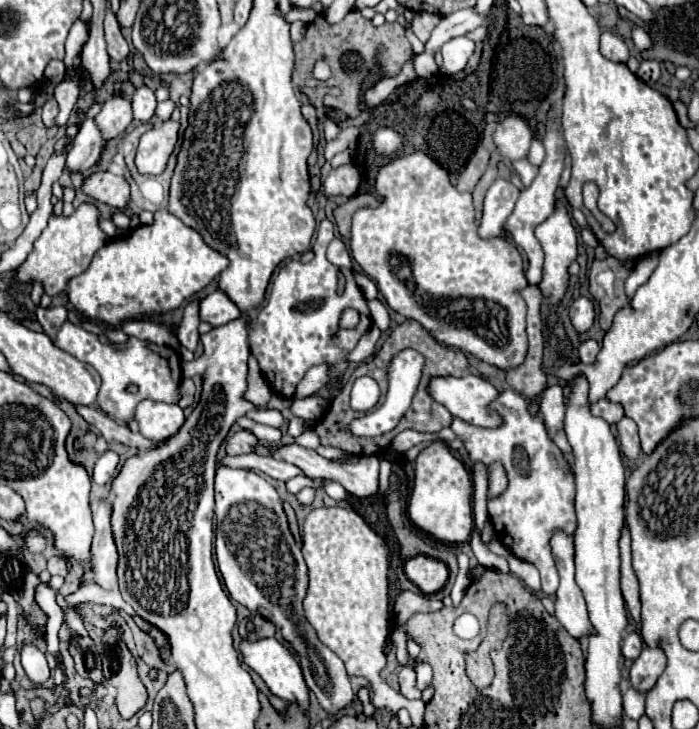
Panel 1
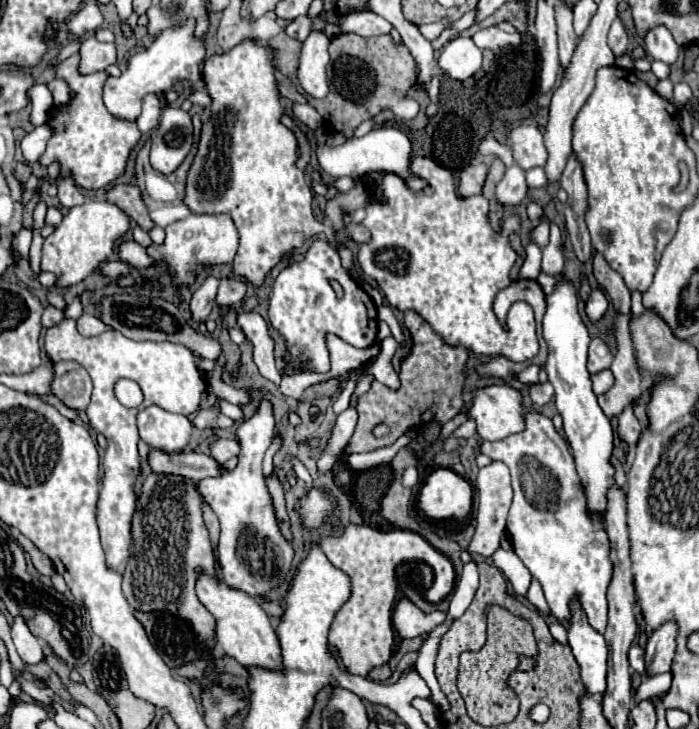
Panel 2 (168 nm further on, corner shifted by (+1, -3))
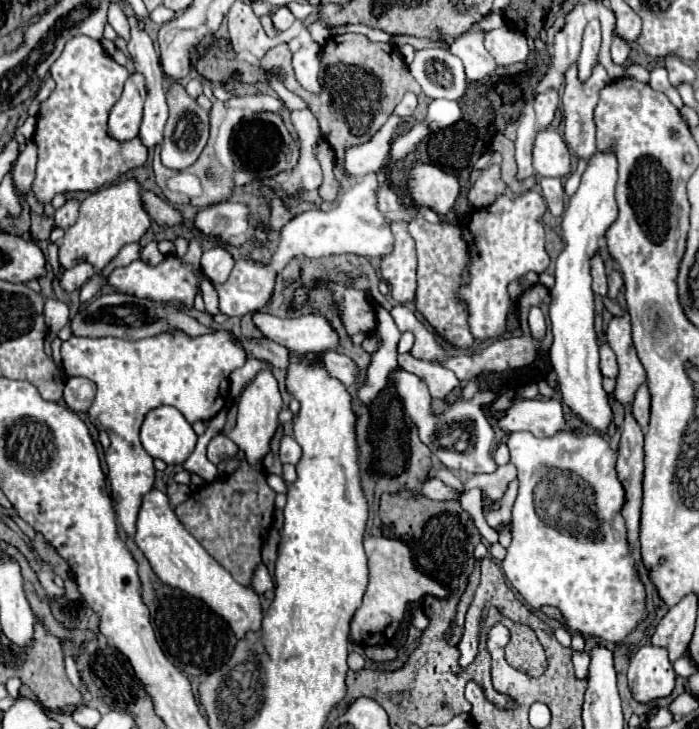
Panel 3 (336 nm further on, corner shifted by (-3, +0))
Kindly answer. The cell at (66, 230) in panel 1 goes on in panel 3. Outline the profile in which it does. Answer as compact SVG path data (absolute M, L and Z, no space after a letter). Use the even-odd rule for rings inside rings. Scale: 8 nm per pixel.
M129 178L89 194L79 208L79 220L65 230L63 244L59 246L61 266L73 268L77 262L87 260L95 266L95 270L101 270L117 256L125 244L139 242L139 238L151 226L151 218L141 202L141 192L141 184L135 178Z

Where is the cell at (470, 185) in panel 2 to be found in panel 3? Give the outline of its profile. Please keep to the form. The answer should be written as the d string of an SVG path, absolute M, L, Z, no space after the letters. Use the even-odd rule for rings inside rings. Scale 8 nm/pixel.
M495 164L495 166L483 170L481 176L475 180L475 184L469 192L469 200L475 210L481 210L481 208L491 206L505 192L507 192L507 186L501 180L501 166Z

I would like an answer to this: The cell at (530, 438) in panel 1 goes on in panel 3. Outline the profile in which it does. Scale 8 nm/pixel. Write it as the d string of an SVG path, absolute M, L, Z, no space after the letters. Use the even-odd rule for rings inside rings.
M513 432L507 440L507 446L509 446L509 452L511 452L511 462L519 470L519 482L521 482L519 484L519 494L517 494L517 500L515 500L515 506L513 506L513 518L511 518L513 538L511 538L511 546L507 548L507 556L503 560L503 572L509 578L511 586L535 610L539 610L541 606L557 608L563 614L569 630L575 630L575 632L581 632L583 636L593 636L593 638L599 638L599 640L605 640L605 642L611 642L611 644L617 644L617 642L625 640L625 636L629 636L649 616L649 610L645 606L645 586L639 580L635 560L633 560L633 554L631 554L631 548L629 548L629 542L627 542L625 520L621 516L621 508L625 504L625 488L619 482L617 472L615 472L617 450L613 450L609 446L607 438L603 438L599 434L577 436L577 434L571 434L571 432L561 432L561 434L555 434L553 438L535 438L529 432Z

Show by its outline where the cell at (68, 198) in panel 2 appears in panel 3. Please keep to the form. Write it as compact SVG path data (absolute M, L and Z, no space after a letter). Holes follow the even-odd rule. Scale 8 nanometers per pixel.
M67 200L67 204L55 212L55 216L53 216L53 228L67 230L71 224L75 224L77 210L79 210L79 204L75 200Z

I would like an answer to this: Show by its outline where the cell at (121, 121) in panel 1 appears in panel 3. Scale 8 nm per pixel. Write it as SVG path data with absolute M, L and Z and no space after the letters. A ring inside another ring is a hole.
M89 36L69 40L63 54L51 66L51 76L57 86L47 100L39 102L37 128L33 134L39 152L33 194L43 206L51 204L57 194L95 192L115 182L127 170L143 166L147 160L147 148L141 146L141 140L139 146L117 146L119 142L113 142L113 138L105 134L109 110L119 100L123 84L131 74L105 54L99 40Z

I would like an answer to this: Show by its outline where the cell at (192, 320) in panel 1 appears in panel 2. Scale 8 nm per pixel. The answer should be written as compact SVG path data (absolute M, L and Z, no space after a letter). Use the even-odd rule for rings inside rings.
M207 277L205 283L193 293L189 309L191 309L191 319L195 323L201 323L209 317L213 305L215 305L215 295L217 295L219 279L217 277Z

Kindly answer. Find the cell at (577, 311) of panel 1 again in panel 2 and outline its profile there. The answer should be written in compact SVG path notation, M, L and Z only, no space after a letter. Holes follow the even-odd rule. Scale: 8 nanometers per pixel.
M601 289L591 291L591 295L589 295L587 303L585 303L585 313L587 313L589 321L591 323L599 321L605 311L607 311L607 297L605 297L605 293Z

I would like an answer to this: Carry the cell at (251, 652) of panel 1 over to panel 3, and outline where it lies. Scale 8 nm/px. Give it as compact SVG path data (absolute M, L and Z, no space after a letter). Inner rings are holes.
M153 488L143 496L135 528L133 540L163 584L179 588L189 596L201 598L207 606L213 606L213 610L217 610L217 614L221 614L221 618L225 618L229 626L237 630L237 638L241 638L245 630L257 630L257 626L261 626L263 612L259 596L235 582L233 576L207 554L207 550L179 522L175 512L169 508L169 498L161 490Z

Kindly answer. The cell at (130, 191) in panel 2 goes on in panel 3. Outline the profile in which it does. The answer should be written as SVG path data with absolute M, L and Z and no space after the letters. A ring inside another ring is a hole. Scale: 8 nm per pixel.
M143 192L143 202L145 202L145 210L151 216L151 220L155 220L159 226L167 228L167 226L177 226L183 222L183 214L173 208L167 200L159 198L153 192Z

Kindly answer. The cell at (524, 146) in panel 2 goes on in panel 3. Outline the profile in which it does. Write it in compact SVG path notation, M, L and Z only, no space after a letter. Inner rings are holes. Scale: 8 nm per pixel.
M543 130L535 138L533 168L539 176L563 178L571 172L571 152L567 142L555 130Z

